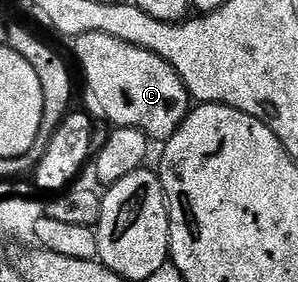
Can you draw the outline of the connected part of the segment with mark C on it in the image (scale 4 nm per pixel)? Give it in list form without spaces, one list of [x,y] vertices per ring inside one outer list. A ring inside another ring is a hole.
[[[88,34],[76,39],[77,58],[85,73],[85,82],[97,106],[113,121],[114,127],[141,130],[150,139],[167,140],[183,124],[191,109],[189,89],[181,77],[158,54],[135,48],[115,36]]]

